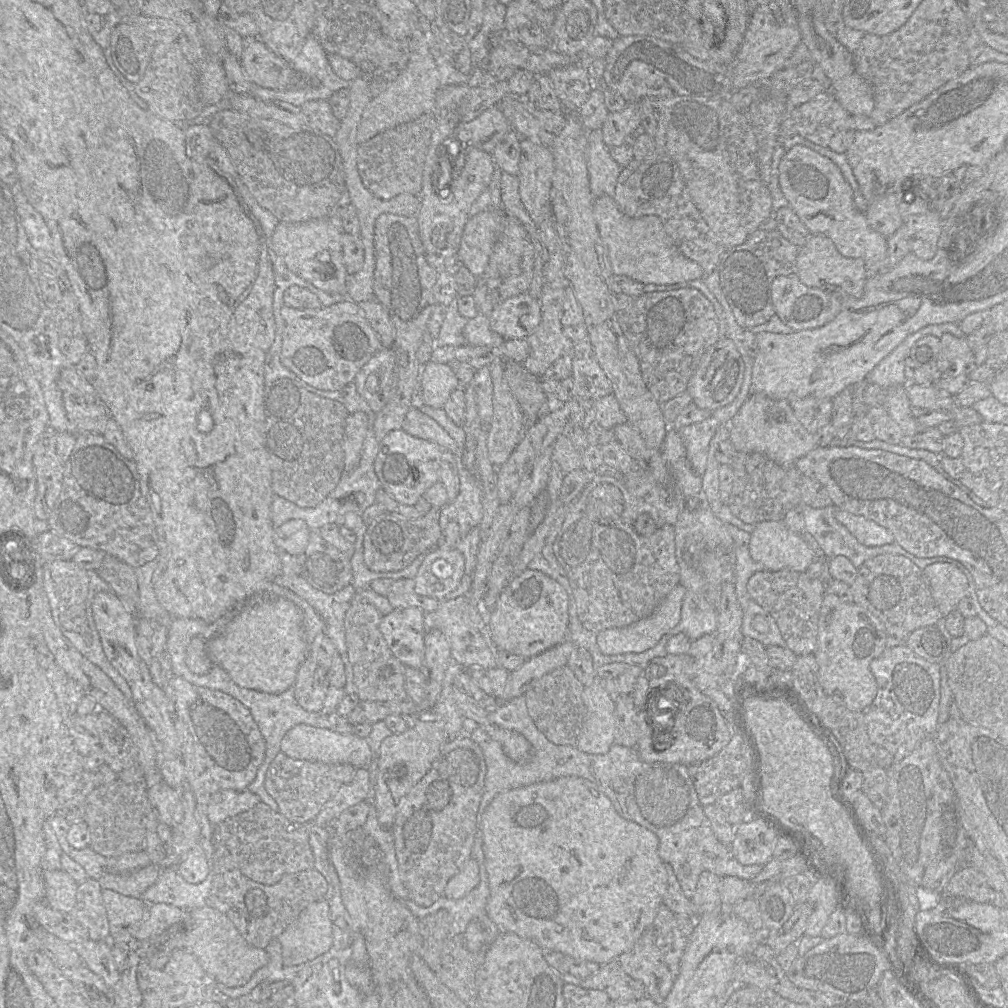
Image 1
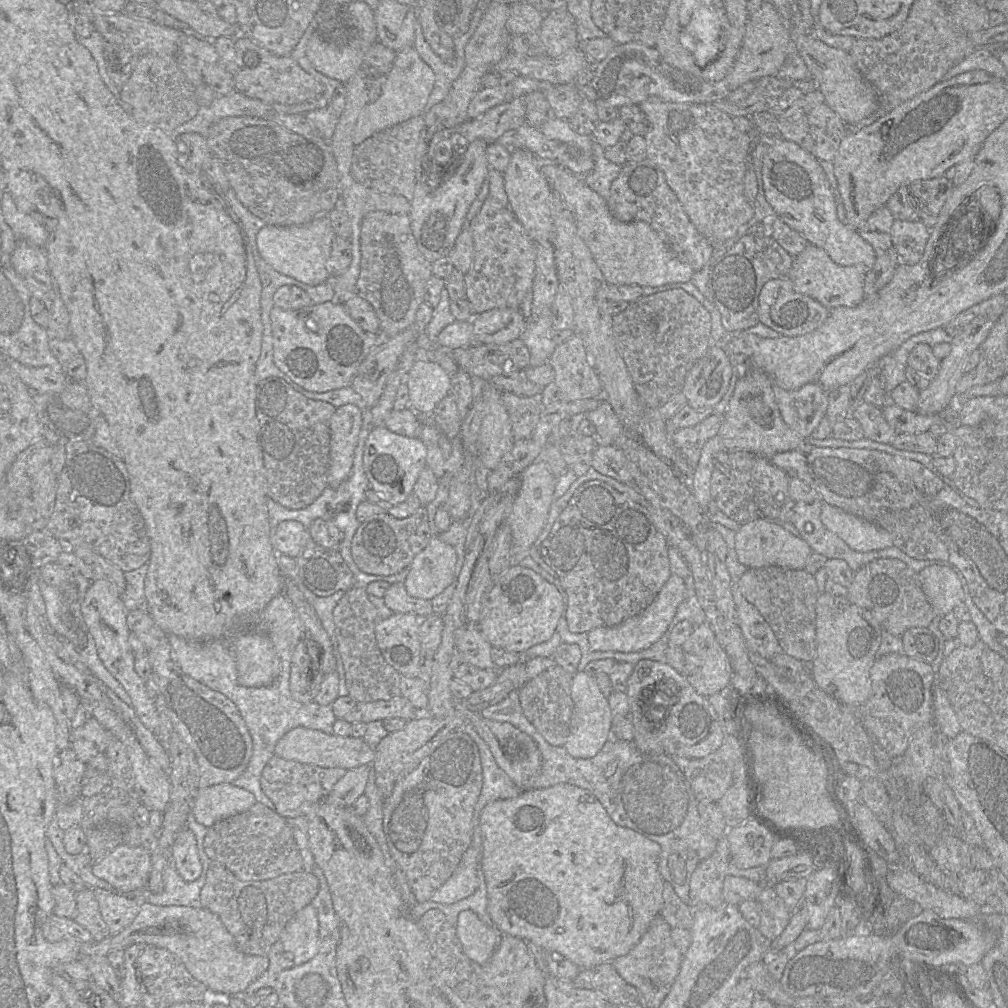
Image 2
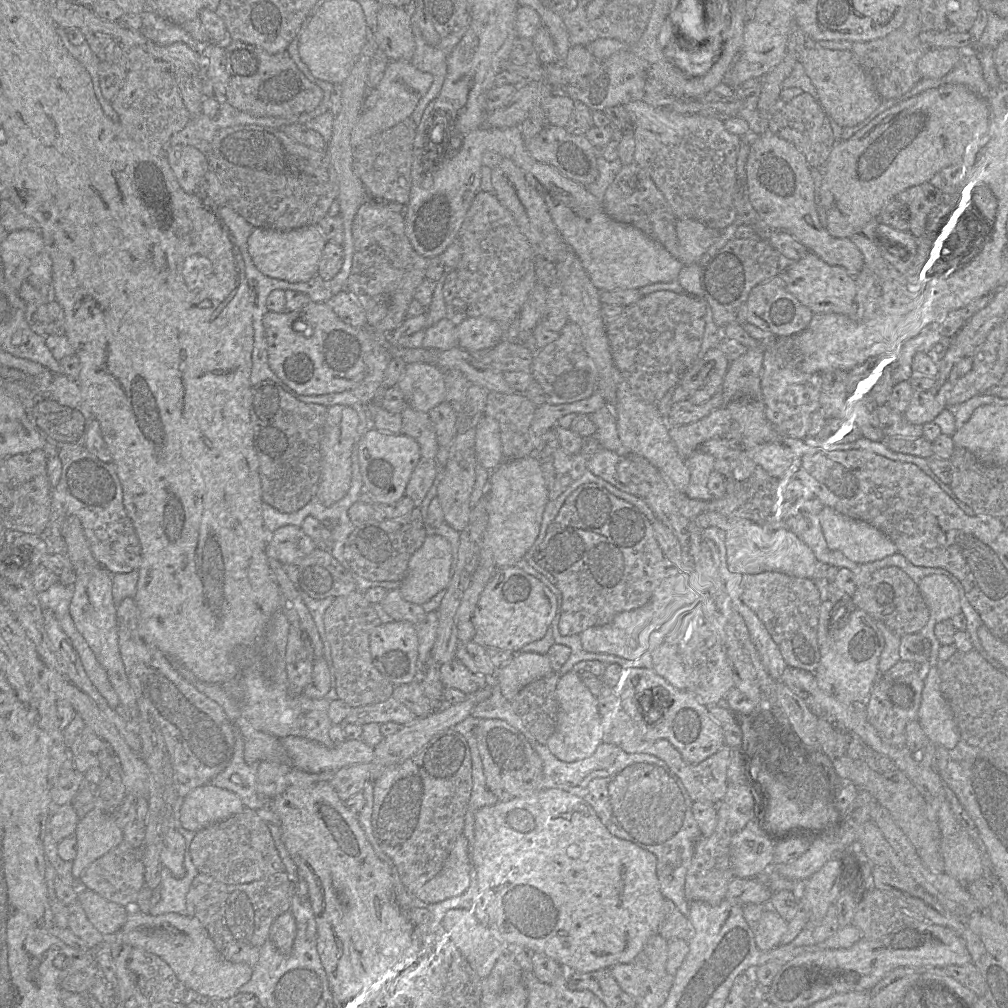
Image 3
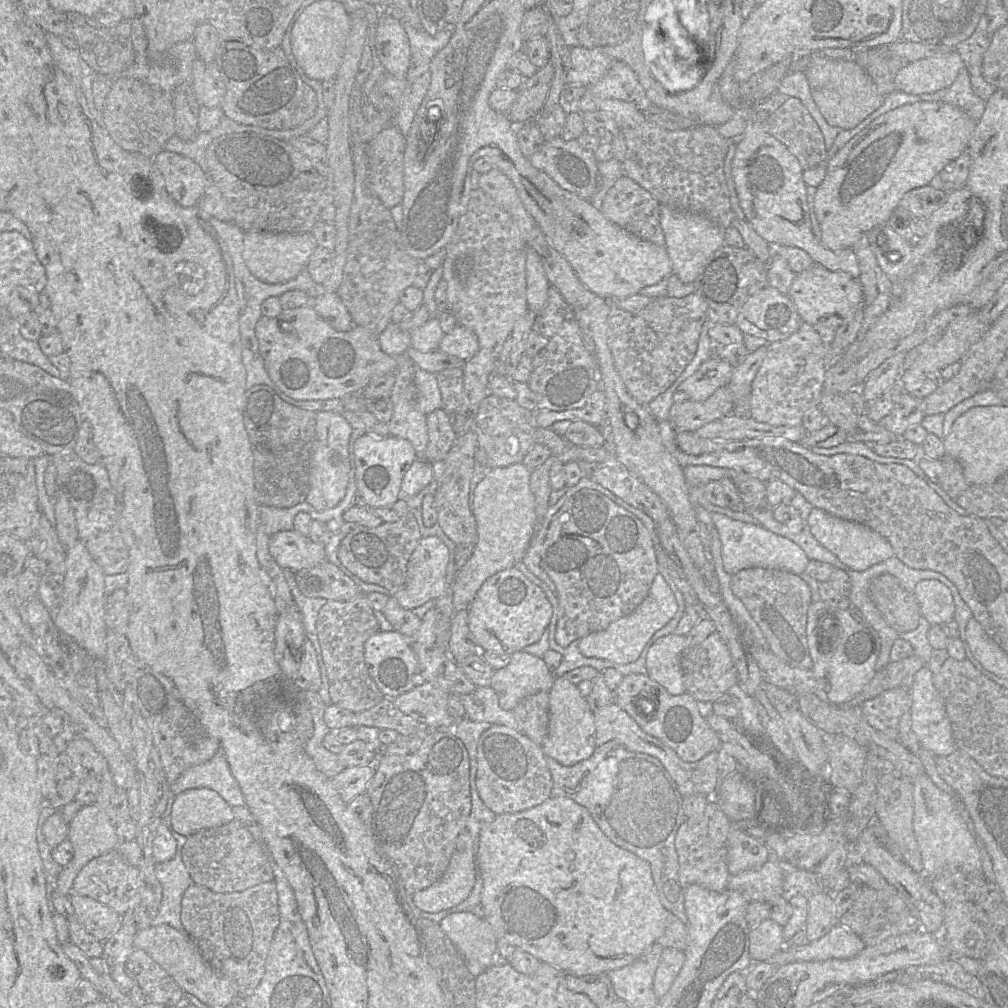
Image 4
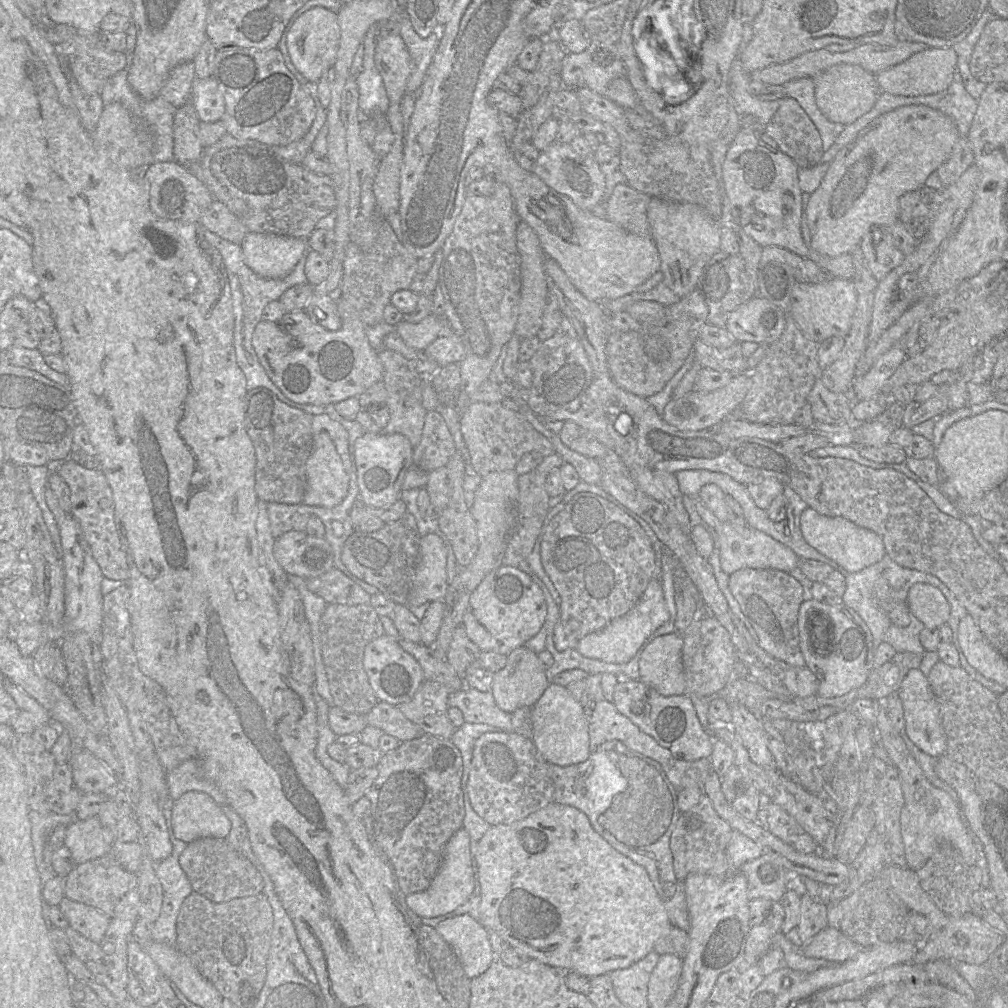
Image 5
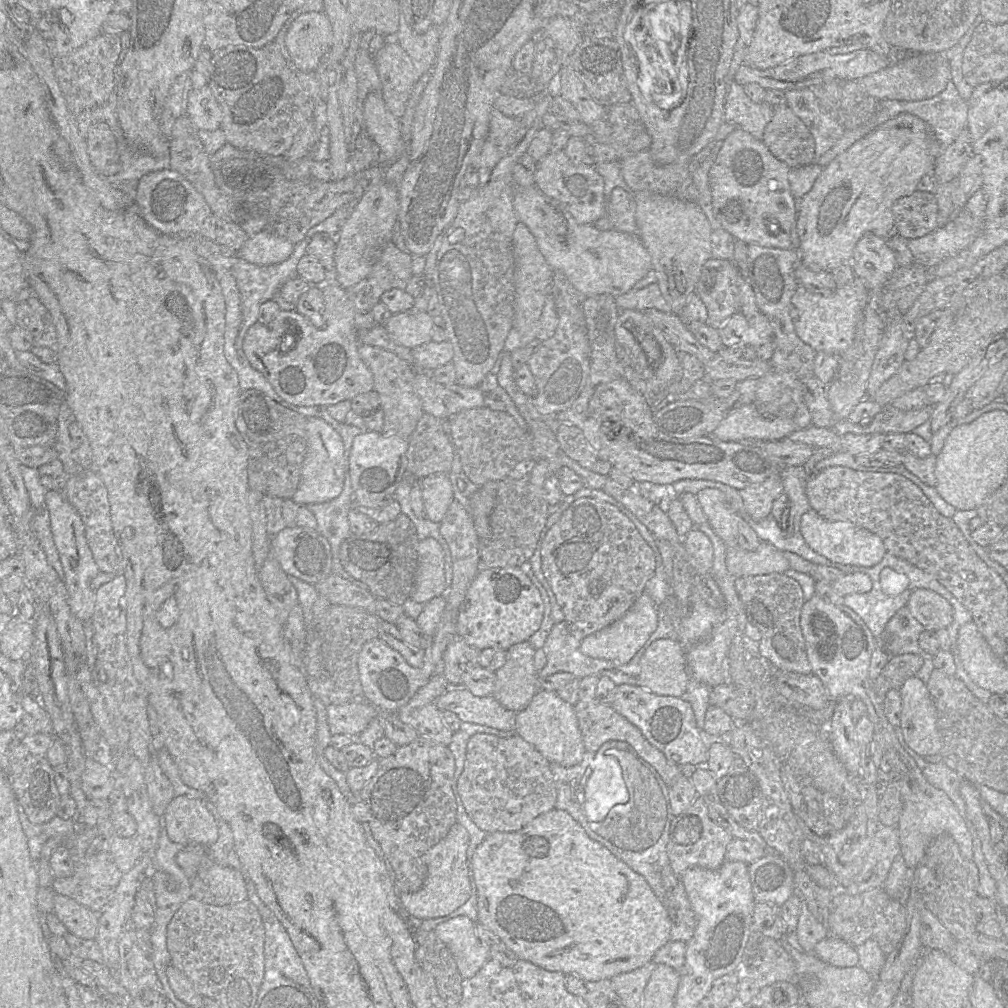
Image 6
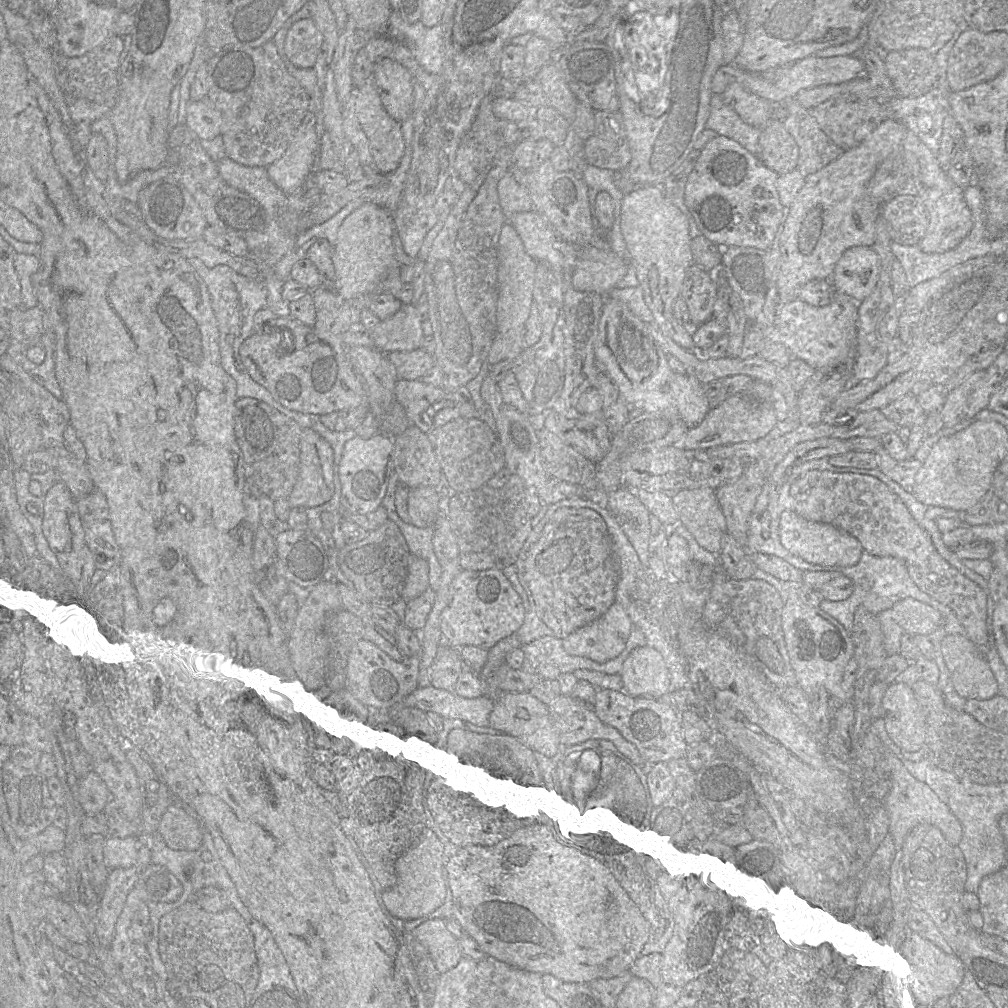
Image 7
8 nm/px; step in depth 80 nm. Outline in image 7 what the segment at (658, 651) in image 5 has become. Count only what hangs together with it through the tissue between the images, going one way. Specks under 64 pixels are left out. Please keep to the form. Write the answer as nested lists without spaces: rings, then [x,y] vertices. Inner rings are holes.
[[[647,645],[632,651],[620,675],[623,691],[634,697],[657,699],[673,692],[669,670],[662,655]]]

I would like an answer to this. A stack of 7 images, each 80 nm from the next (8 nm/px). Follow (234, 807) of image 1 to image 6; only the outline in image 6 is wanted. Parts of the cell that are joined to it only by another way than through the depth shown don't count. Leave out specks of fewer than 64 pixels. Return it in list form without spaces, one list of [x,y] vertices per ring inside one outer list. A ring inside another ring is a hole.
[[[174,797],[162,818],[170,840],[175,843],[210,845],[219,835],[217,820],[199,799]]]

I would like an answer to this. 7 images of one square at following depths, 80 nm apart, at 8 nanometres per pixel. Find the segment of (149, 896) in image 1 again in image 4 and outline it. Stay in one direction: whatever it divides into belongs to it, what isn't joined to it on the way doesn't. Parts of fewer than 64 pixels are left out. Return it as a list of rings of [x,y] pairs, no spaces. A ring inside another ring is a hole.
[[[169,825],[169,830],[177,841],[177,849],[172,859],[155,865],[156,876],[162,886],[162,900],[151,926],[168,924],[175,929],[182,930],[180,920],[182,897],[193,881],[181,856],[182,848],[187,839],[176,833],[172,825]]]

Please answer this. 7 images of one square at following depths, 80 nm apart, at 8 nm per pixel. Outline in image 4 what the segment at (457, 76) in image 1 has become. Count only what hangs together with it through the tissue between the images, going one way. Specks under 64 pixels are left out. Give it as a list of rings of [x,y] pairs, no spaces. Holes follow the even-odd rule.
[[[403,22],[410,45],[410,66],[406,76],[408,88],[394,116],[394,125],[407,136],[415,114],[430,85],[430,65],[435,55],[450,41],[455,24],[446,25],[444,30],[429,35]]]

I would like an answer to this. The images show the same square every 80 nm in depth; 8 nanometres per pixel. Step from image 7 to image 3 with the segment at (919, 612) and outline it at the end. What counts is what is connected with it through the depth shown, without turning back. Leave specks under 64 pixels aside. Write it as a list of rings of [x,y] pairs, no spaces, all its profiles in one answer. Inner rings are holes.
[[[930,574],[923,577],[918,588],[929,608],[930,618],[926,624],[926,634],[931,642],[931,654],[928,660],[930,667],[937,667],[941,643],[934,633],[935,625],[951,619],[961,612],[960,597],[957,587],[945,575]]]

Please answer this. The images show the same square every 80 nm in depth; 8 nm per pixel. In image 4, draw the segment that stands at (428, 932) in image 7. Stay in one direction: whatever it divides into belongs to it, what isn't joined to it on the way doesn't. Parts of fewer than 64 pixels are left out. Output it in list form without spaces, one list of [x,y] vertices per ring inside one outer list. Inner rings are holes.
[[[460,912],[445,917],[439,925],[475,978],[499,960],[498,937],[486,920],[470,912]]]

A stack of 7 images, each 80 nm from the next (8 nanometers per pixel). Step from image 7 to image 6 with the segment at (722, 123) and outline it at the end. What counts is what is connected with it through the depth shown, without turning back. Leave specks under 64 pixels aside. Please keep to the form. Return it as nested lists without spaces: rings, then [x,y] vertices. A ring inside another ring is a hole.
[[[733,82],[726,94],[724,122],[743,129],[757,139],[762,139],[775,107],[766,102],[753,102],[745,93],[744,86]]]

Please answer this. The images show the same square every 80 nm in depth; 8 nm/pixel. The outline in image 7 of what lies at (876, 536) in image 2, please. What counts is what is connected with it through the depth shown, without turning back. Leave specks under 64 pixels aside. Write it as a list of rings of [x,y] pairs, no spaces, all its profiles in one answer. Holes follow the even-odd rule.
[[[785,511],[779,520],[779,536],[785,549],[804,561],[824,567],[853,566],[861,558],[864,549],[857,538],[831,524],[808,521],[795,512]]]

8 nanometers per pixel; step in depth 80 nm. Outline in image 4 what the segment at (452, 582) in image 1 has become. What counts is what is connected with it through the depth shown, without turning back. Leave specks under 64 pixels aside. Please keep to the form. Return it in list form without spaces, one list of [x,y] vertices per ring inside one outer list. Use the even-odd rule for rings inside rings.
[[[437,536],[422,537],[412,553],[404,587],[395,594],[408,610],[420,607],[447,593],[449,549]]]

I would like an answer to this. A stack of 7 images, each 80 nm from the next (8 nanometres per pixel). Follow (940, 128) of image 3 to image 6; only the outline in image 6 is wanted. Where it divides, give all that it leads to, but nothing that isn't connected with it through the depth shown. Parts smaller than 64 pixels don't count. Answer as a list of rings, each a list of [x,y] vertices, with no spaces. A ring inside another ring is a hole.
[[[901,113],[896,117],[875,127],[868,134],[857,140],[847,150],[836,156],[827,166],[824,167],[823,171],[817,177],[811,190],[801,198],[801,201],[796,201],[797,219],[795,230],[799,236],[799,248],[797,250],[799,254],[799,262],[813,271],[831,272],[832,270],[842,265],[851,263],[854,248],[864,234],[873,233],[876,236],[882,238],[887,237],[887,241],[889,238],[897,234],[892,213],[892,206],[894,202],[898,198],[914,192],[917,189],[918,183],[921,178],[926,174],[933,173],[936,158],[942,150],[943,149],[932,138],[929,127],[922,119],[910,113]]]

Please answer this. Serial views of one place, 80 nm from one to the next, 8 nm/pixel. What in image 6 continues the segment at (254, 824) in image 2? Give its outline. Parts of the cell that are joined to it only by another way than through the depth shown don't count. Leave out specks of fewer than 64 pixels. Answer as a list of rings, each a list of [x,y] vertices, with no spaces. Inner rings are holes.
[[[189,844],[177,854],[178,865],[191,876],[191,895],[195,899],[209,905],[224,906],[247,899],[247,882],[240,870],[211,864],[204,858],[208,845]]]

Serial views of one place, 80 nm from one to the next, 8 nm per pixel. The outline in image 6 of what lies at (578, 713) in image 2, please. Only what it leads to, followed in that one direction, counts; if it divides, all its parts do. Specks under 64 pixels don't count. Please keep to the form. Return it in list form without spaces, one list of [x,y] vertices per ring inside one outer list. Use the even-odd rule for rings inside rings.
[[[539,690],[526,709],[517,712],[515,732],[533,745],[550,763],[563,767],[579,764],[586,752],[575,708],[560,698],[557,691]]]

